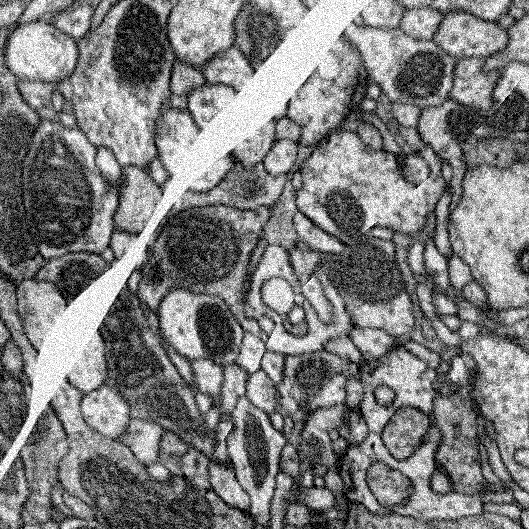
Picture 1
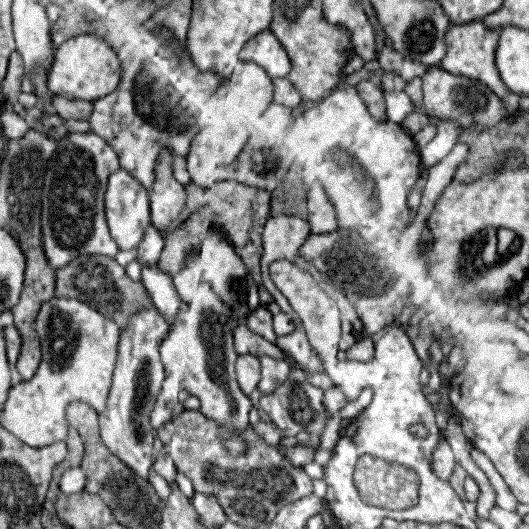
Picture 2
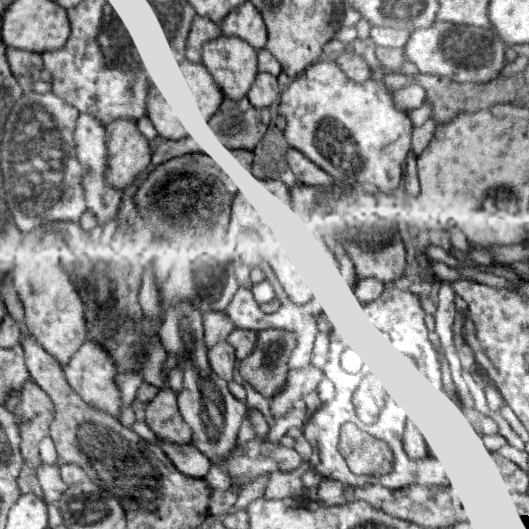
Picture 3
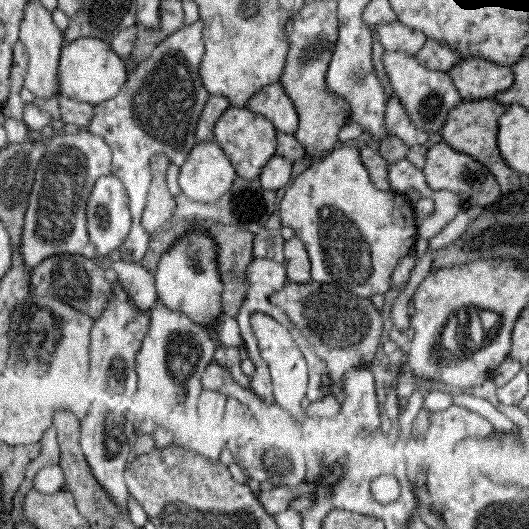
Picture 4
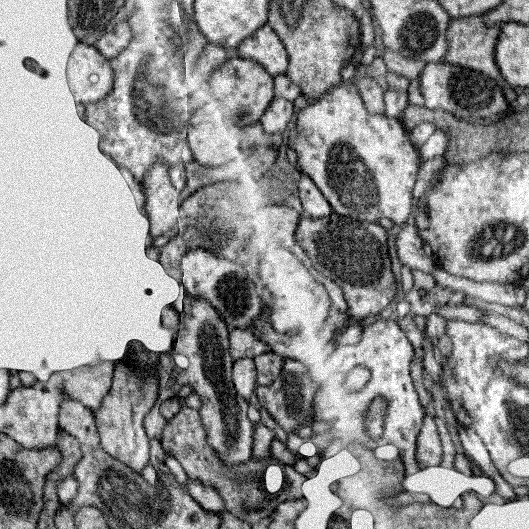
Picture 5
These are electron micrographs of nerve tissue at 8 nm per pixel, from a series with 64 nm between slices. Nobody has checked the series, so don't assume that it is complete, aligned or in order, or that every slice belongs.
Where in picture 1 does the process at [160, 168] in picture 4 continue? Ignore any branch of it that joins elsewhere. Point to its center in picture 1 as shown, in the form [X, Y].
[141, 199]

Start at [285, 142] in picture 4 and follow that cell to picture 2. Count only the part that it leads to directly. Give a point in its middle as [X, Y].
[284, 93]

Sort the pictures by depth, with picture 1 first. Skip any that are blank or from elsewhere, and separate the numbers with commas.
1, 3, 5, 2, 4

